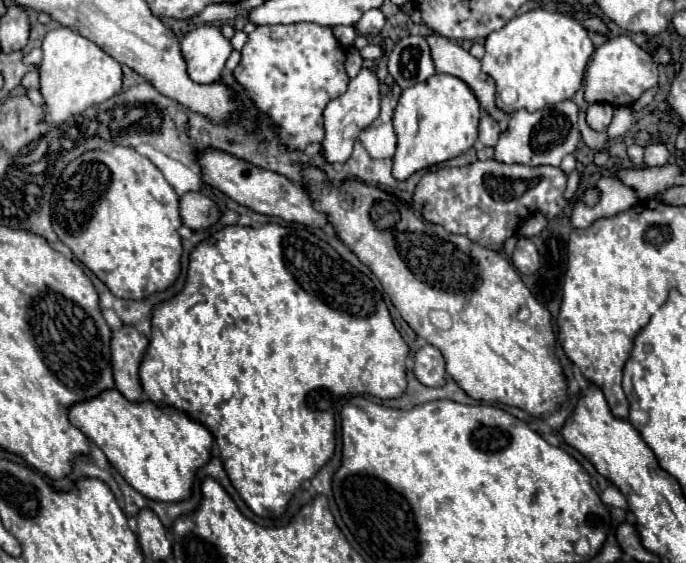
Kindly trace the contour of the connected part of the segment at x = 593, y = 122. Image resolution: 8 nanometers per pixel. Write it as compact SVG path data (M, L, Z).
M594 103L586 111L588 127L594 131L606 131L612 121L612 105L608 103Z

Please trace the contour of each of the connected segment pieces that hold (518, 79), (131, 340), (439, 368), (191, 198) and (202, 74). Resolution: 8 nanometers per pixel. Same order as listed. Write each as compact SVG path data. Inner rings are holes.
M534 9L526 11L522 15L516 15L510 19L500 31L490 33L486 37L486 55L482 59L482 71L494 77L496 81L496 105L504 109L506 113L512 113L520 107L528 111L538 111L546 105L554 105L566 99L572 99L574 93L580 89L586 63L590 55L594 53L592 41L588 37L588 31L570 15L564 15L560 11L548 11L548 9Z
M124 325L112 333L112 369L116 389L132 403L144 399L140 385L140 363L148 349L148 339L132 325Z
M432 345L418 349L418 353L414 355L414 373L422 385L442 387L446 383L446 365L442 353Z
M186 193L180 199L182 223L192 231L206 231L220 219L220 209L214 201L200 193Z
M200 25L190 31L182 43L182 57L188 65L188 77L194 83L214 83L220 79L232 45L214 25Z

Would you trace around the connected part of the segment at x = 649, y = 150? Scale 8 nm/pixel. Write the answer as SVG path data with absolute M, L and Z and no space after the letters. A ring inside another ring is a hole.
M664 143L646 147L646 153L644 153L644 165L646 165L646 167L660 167L660 165L664 165L668 159L670 159L670 153L668 153L668 149L666 149Z

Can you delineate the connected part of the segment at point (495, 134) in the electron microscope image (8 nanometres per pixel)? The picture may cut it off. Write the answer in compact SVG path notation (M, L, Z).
M482 115L480 117L480 141L486 145L486 147L494 147L496 141L500 137L500 123L494 121L492 117L488 115Z

